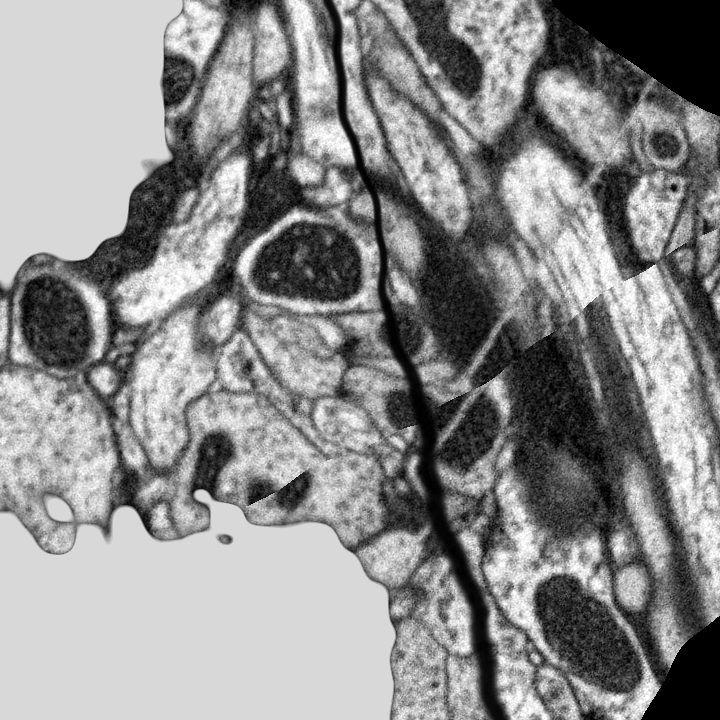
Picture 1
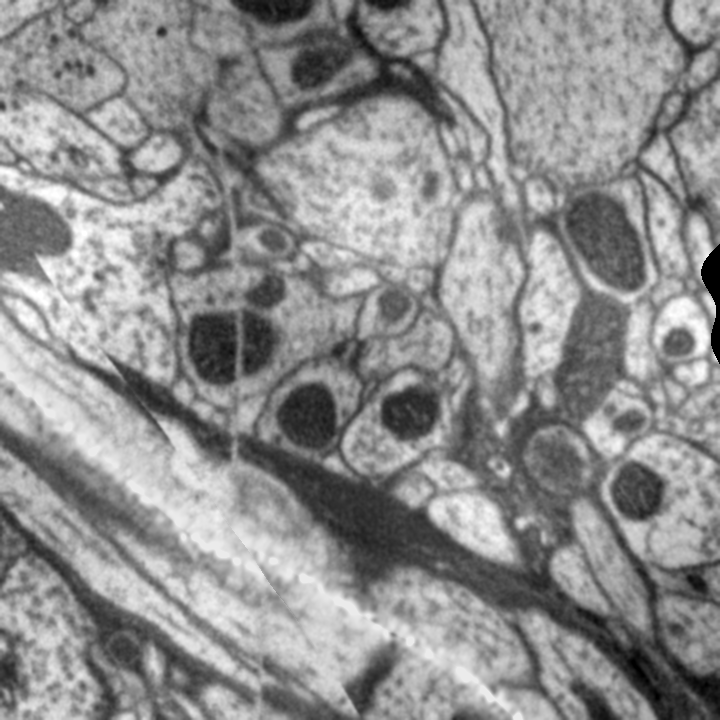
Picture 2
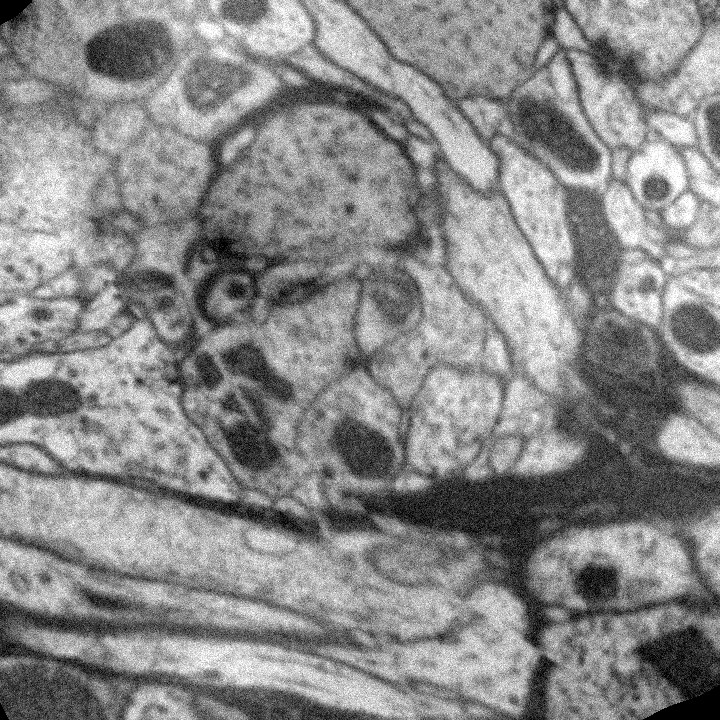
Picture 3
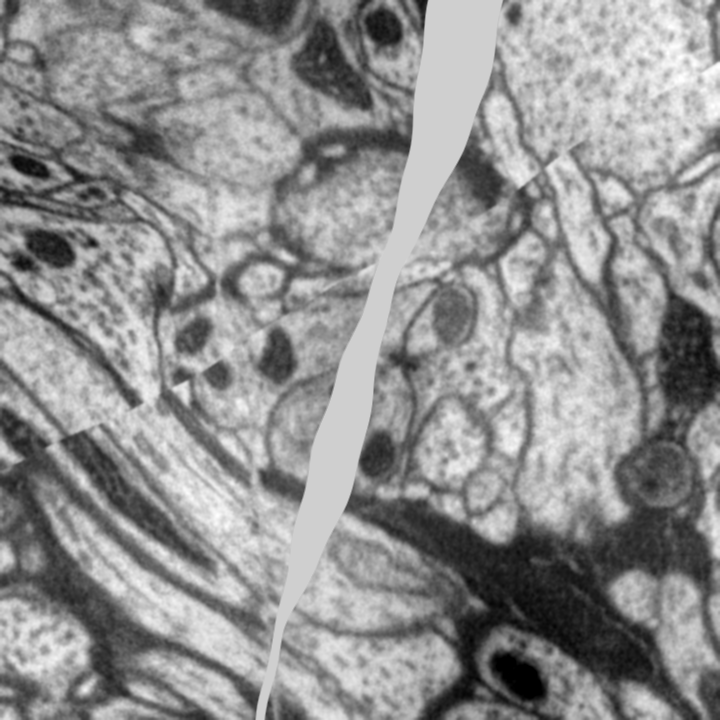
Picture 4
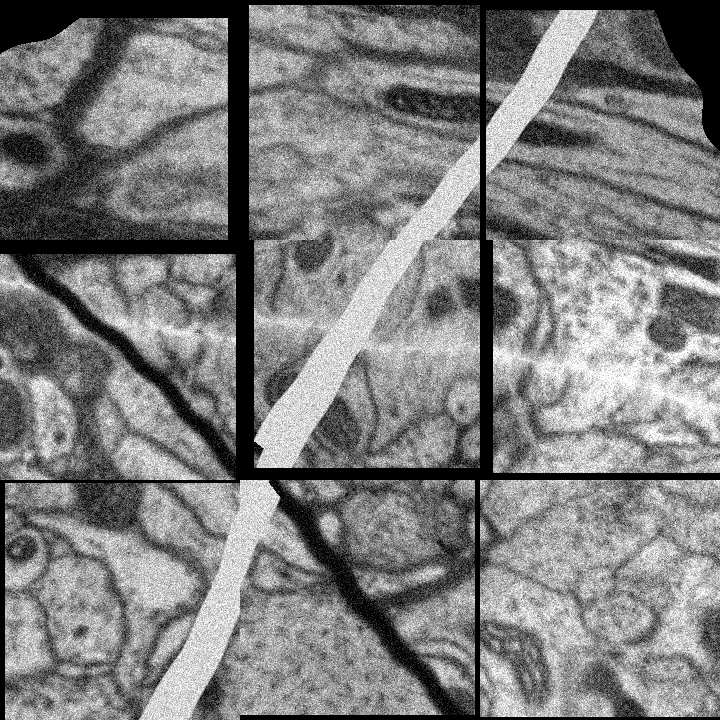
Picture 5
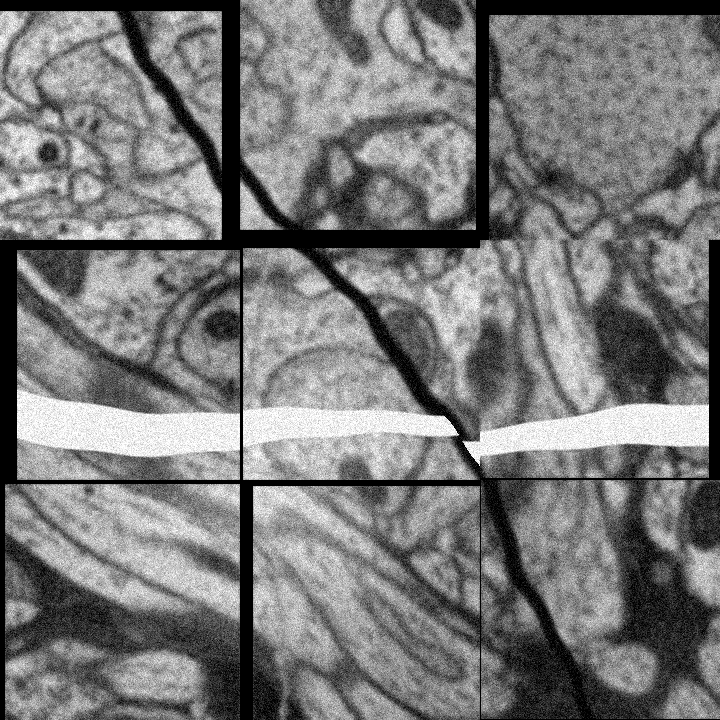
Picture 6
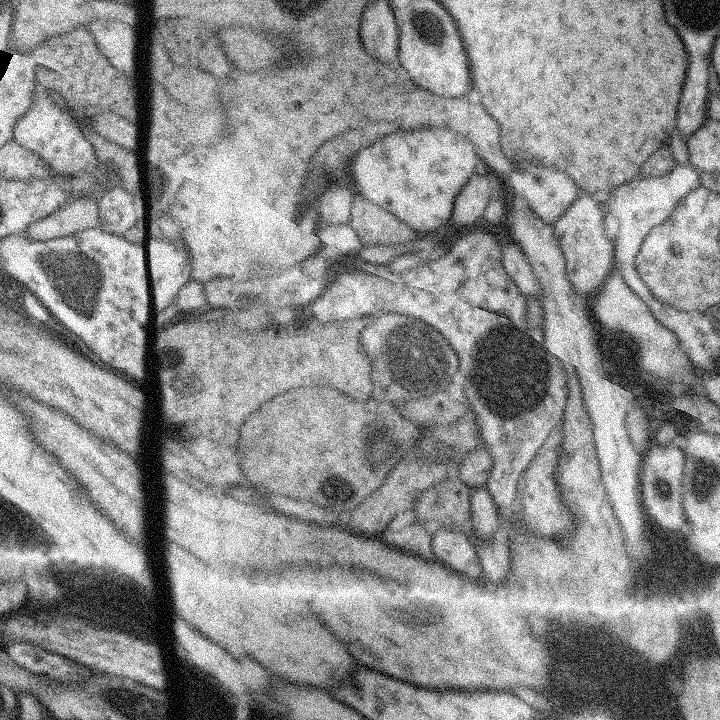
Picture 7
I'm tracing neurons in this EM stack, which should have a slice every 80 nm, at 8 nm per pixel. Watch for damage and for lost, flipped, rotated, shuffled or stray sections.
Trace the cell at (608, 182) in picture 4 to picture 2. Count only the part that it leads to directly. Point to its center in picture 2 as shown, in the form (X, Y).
(538, 194)

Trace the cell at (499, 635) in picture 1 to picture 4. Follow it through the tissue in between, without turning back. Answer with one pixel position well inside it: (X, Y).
(11, 169)

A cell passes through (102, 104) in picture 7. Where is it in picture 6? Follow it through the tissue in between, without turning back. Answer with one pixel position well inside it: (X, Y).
(79, 75)

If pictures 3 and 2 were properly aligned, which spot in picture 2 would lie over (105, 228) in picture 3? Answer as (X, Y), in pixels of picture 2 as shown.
(170, 115)

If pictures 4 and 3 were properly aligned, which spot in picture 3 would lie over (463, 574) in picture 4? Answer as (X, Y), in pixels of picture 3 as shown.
(522, 518)

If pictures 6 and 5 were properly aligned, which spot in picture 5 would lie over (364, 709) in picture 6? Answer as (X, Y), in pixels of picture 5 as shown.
(221, 64)

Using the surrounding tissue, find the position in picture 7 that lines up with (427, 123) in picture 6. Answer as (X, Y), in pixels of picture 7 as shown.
(408, 134)

